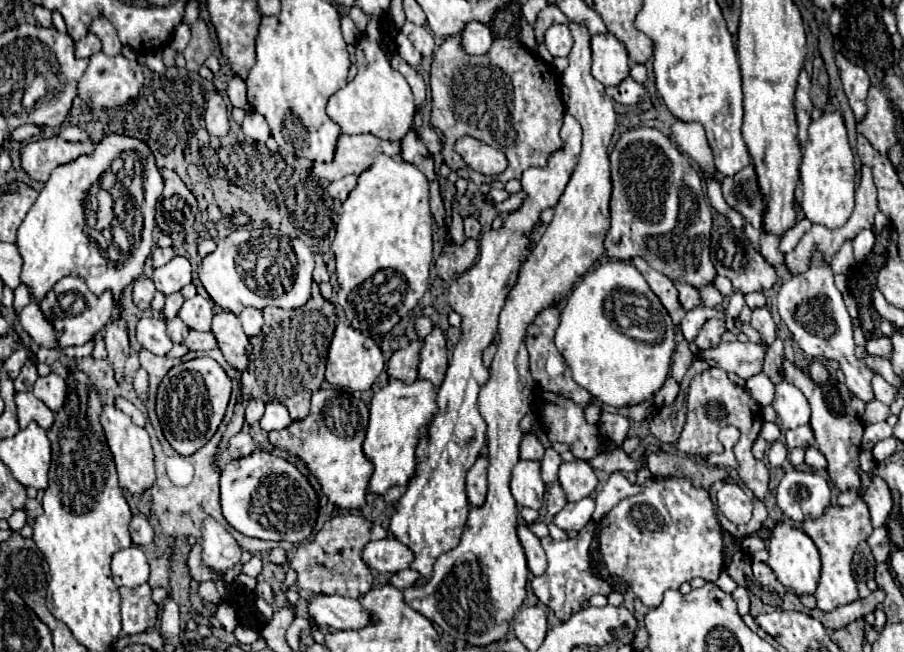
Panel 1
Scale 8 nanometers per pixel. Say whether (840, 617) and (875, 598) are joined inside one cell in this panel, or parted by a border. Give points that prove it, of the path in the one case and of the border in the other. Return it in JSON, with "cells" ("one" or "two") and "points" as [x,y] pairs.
{"cells":"one","points":[[857,610]]}

